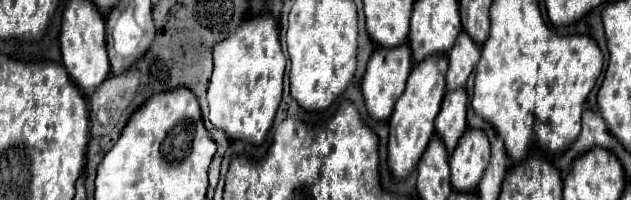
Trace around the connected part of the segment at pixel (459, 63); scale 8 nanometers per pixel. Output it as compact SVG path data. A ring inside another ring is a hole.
M460 32L454 48L448 52L450 68L446 74L446 88L454 90L464 86L478 60L480 60L480 46L474 40L470 40L466 32Z

